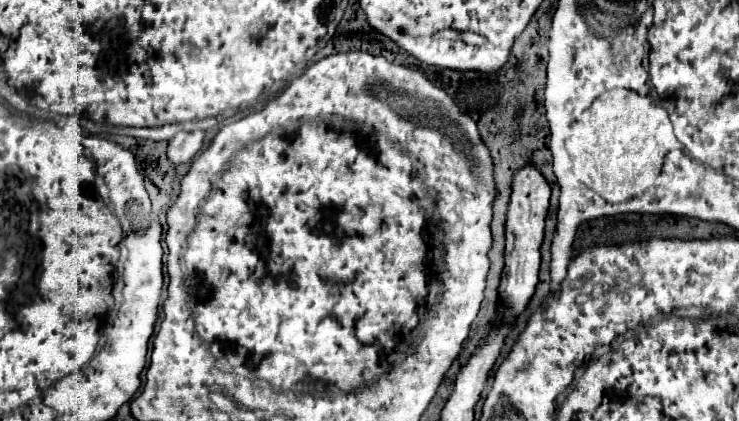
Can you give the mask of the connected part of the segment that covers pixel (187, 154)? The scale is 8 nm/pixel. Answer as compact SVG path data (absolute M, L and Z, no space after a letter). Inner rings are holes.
M178 132L170 144L168 144L168 158L174 164L186 164L192 162L192 158L202 150L204 146L204 132Z

